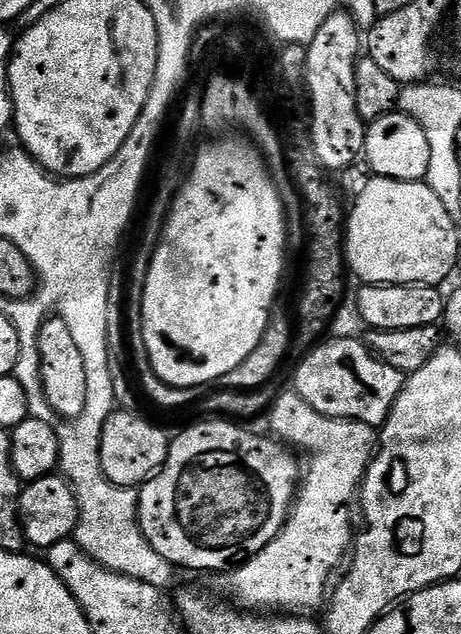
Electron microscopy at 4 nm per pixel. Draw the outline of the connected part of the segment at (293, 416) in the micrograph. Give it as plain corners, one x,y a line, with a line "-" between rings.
295,392
277,393
271,414
271,433
279,441
312,454
308,471
303,471
299,479
292,511
278,536
266,548
245,557
224,576
229,578
222,579
220,586
228,590
231,601
244,612
312,612
308,610
325,605
328,577
343,558
345,561
353,545
352,506
354,510
364,474
378,445
378,430
349,418
328,418
310,408

